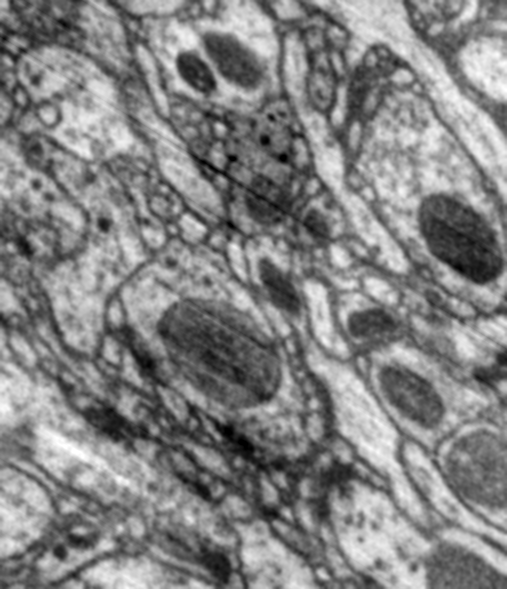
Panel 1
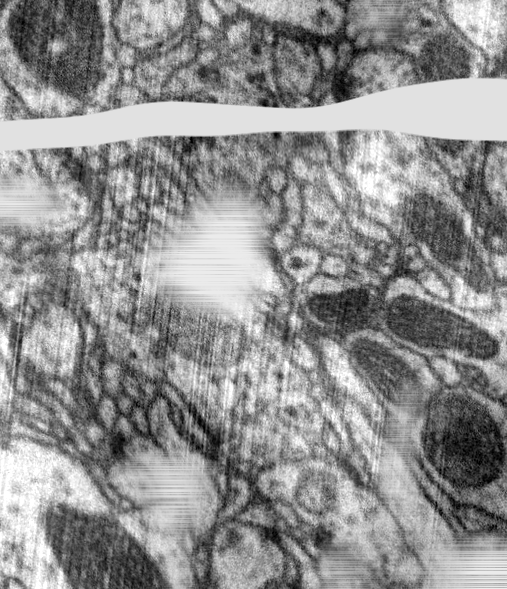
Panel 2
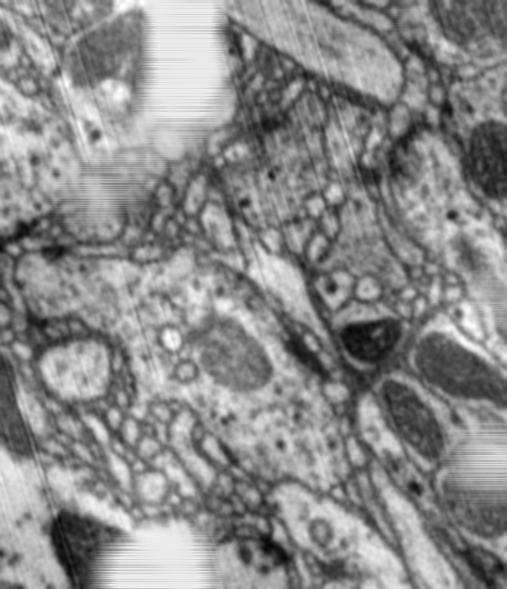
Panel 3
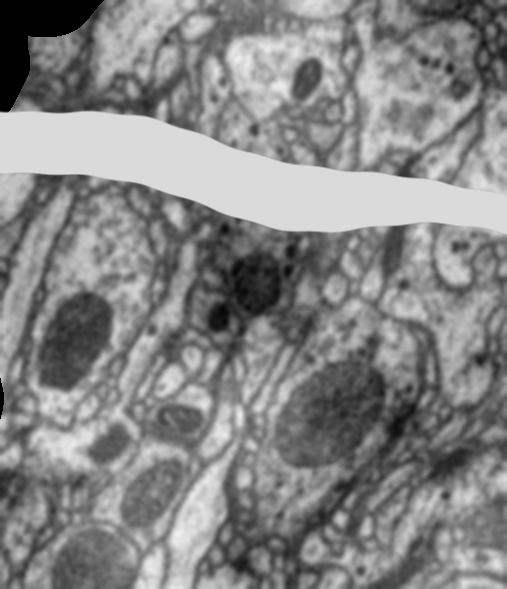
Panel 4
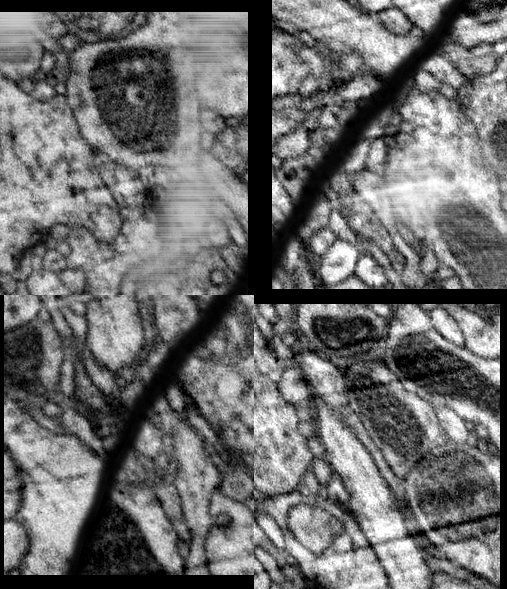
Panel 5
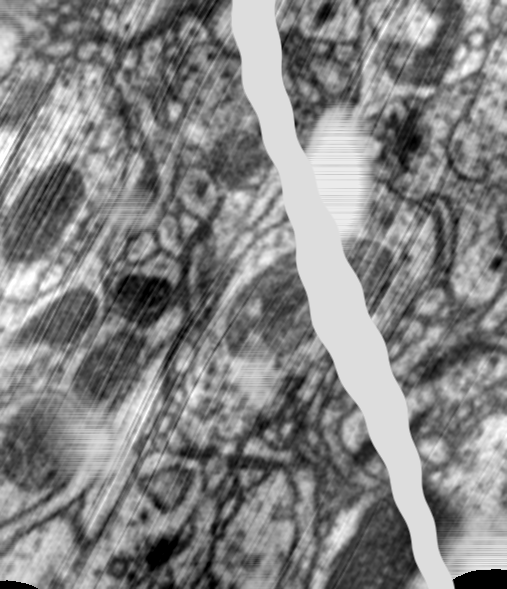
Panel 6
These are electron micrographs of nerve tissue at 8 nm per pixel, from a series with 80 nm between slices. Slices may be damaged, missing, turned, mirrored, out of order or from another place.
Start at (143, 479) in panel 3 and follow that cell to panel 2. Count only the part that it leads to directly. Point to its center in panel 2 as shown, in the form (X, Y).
(128, 480)

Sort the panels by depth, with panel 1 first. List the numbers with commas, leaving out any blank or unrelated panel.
1, 4, 6, 5, 2, 3

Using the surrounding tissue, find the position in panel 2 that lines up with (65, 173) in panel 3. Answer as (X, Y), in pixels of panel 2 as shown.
(20, 163)

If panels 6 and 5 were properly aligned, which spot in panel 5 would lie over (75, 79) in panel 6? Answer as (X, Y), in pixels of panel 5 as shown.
(442, 106)

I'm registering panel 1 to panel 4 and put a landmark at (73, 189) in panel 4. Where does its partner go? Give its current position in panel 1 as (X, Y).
(431, 85)

